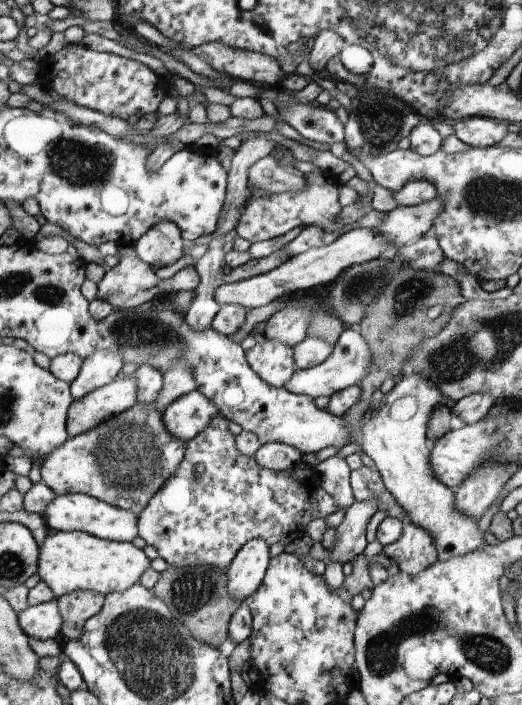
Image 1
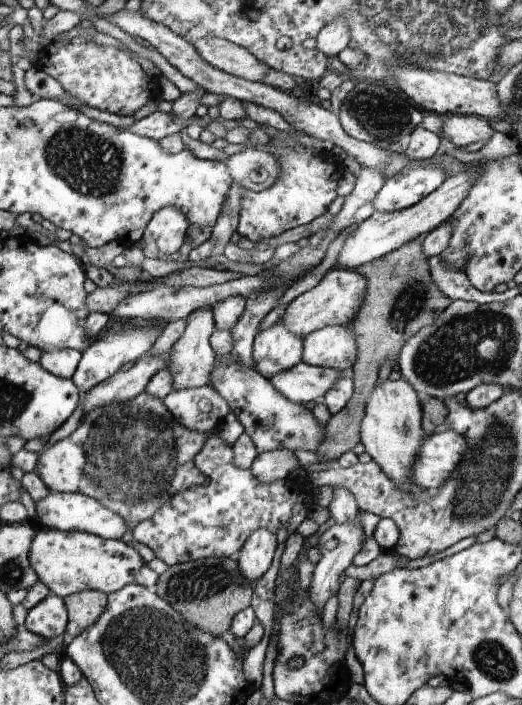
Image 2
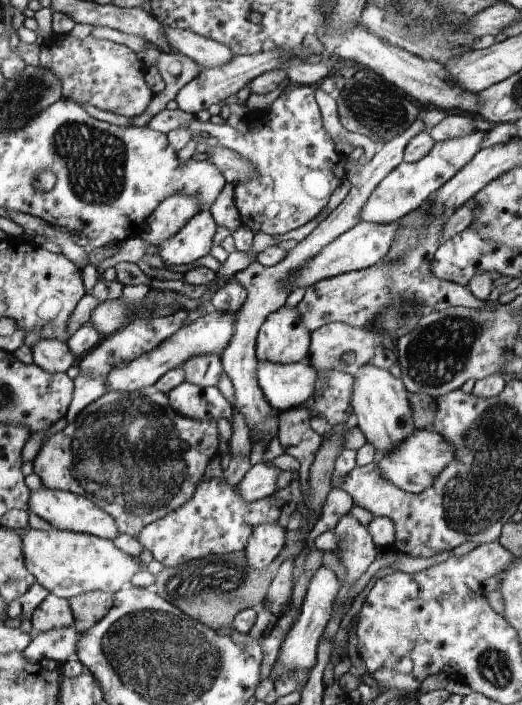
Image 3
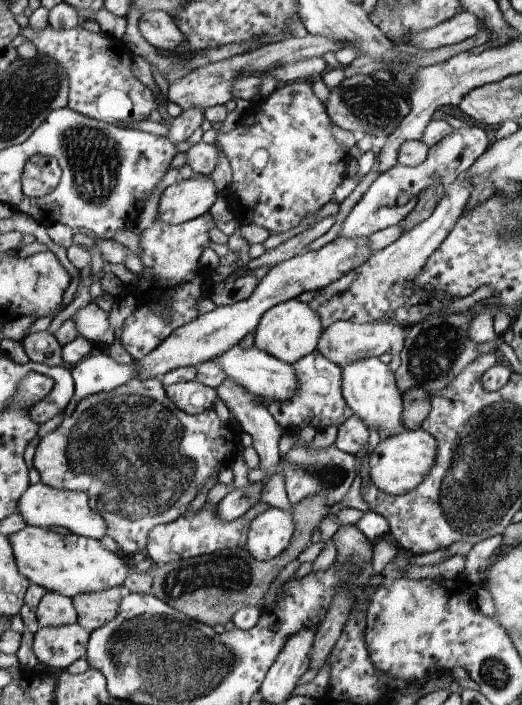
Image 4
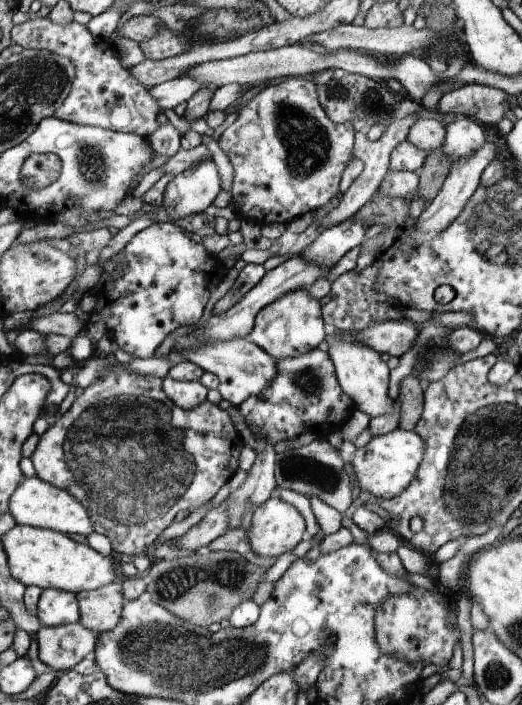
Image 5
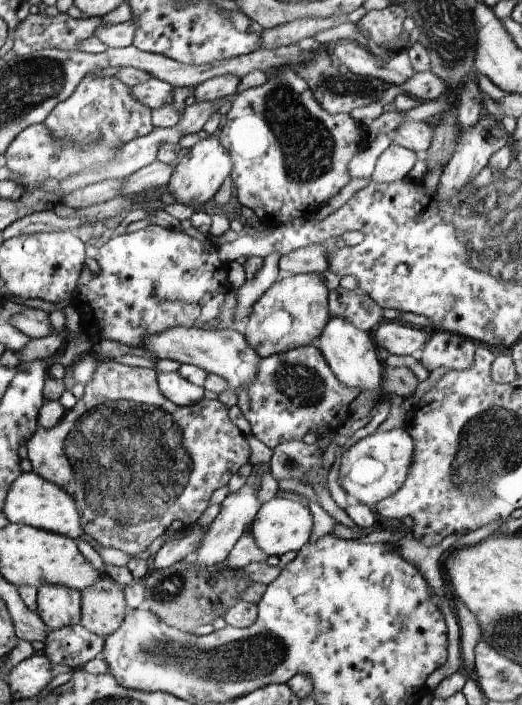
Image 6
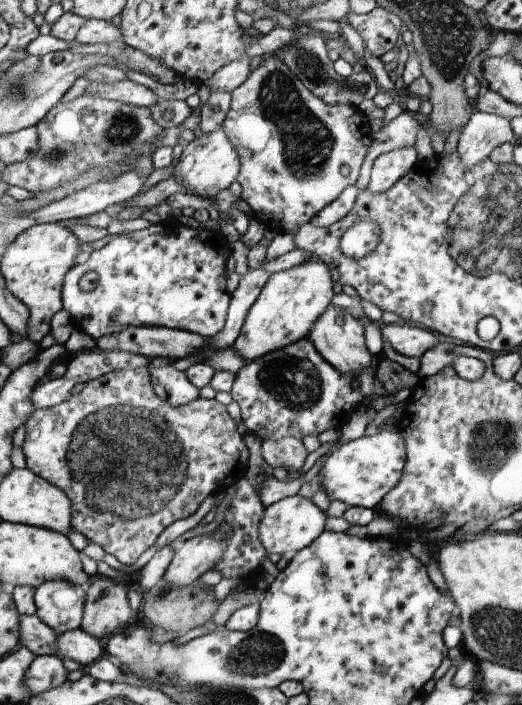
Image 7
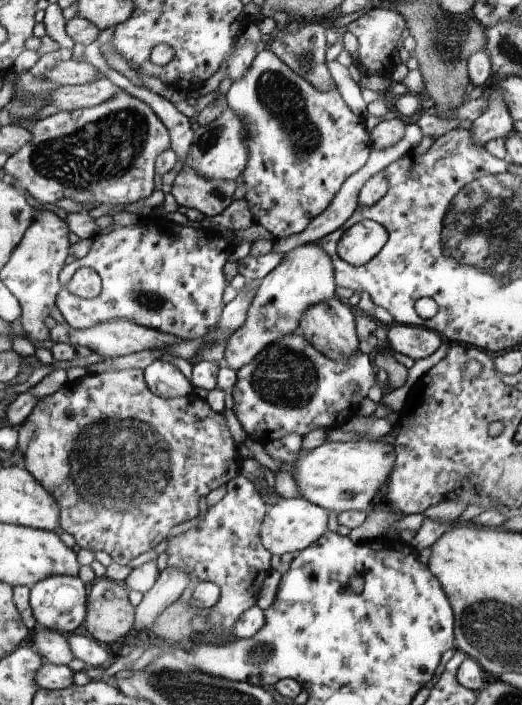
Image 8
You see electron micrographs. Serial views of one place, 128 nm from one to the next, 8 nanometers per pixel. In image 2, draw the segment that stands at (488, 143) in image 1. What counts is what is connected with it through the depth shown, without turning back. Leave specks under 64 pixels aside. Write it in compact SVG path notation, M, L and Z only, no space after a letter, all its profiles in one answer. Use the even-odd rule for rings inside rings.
M449 115L443 121L443 140L450 140L459 148L471 142L488 142L496 132L490 120L480 115Z

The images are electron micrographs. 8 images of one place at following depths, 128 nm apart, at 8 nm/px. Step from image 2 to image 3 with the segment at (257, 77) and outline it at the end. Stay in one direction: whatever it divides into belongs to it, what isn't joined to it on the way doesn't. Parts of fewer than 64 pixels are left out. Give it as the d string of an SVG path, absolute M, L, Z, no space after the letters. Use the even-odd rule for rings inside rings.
M164 24L163 27L171 47L197 62L202 68L224 66L236 56L230 47L213 38L196 34L188 29L168 27Z

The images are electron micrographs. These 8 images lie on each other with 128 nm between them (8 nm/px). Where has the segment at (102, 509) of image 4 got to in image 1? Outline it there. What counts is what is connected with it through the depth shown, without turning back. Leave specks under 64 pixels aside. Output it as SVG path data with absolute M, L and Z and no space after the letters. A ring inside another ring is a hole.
M137 402L128 411L114 415L92 431L69 438L61 447L52 451L41 464L41 480L57 495L84 493L106 501L108 504L135 512L138 517L149 500L172 478L182 459L187 442L172 436L165 427L164 417L153 403Z

